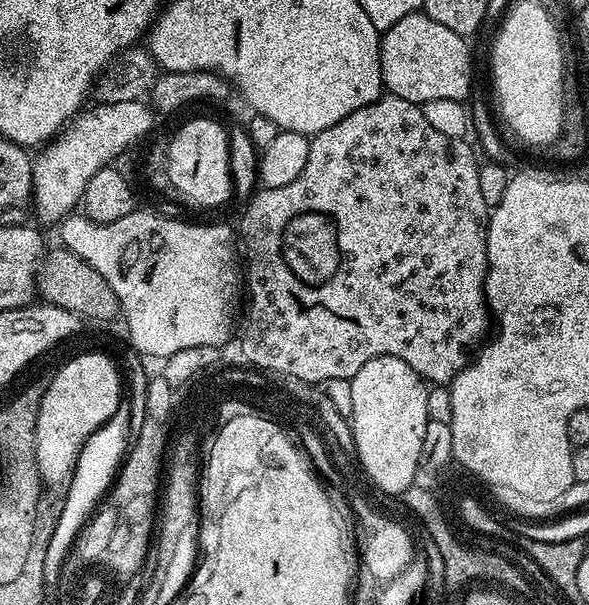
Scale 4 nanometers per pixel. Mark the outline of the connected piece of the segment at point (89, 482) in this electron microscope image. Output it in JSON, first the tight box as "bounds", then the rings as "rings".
{"bounds":[44,399,131,582],"rings":[[[127,399],[120,400],[113,417],[105,425],[96,429],[82,445],[79,451],[78,461],[75,462],[74,473],[68,491],[64,499],[62,511],[56,521],[55,531],[51,535],[47,552],[44,557],[44,577],[49,582],[59,581],[59,571],[76,540],[76,536],[85,527],[86,518],[89,519],[94,509],[98,506],[97,501],[103,493],[108,492],[112,486],[122,461],[126,456],[129,445],[129,431],[127,435],[127,424],[131,421],[131,405]]]}

